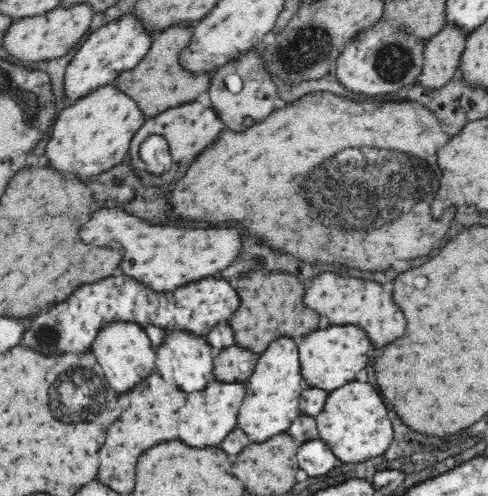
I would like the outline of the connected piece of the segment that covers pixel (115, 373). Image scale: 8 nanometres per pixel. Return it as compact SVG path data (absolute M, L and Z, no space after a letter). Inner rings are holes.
M114 322L102 326L92 340L90 349L99 364L99 369L104 372L108 384L116 392L128 392L146 378L150 372L155 372L156 349L145 331L145 327L134 322Z

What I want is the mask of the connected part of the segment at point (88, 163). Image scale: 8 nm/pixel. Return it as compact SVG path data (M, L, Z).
M114 84L96 88L90 94L68 104L60 112L60 116L54 124L52 136L48 140L48 146L46 146L46 156L52 164L52 168L56 168L58 172L74 172L74 174L80 174L80 176L92 176L92 174L106 172L112 166L116 166L128 158L130 143L147 119L136 105L136 100L132 100L130 96Z

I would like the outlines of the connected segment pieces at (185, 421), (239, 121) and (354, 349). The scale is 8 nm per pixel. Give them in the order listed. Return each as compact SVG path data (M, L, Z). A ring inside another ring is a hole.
M215 379L206 384L206 388L187 394L186 406L180 410L180 440L194 448L220 444L222 438L236 426L236 416L245 397L245 385Z
M259 47L247 51L245 54L238 56L238 59L230 60L226 62L218 71L211 76L210 83L210 100L212 100L212 109L218 112L218 116L222 116L224 124L230 128L230 130L246 130L250 124L266 118L272 110L274 110L274 98L278 94L276 90L276 82L270 78L270 72L266 72L264 68L264 62L262 62L262 52ZM230 74L236 74L242 88L238 92L232 92L226 84L224 78L228 78Z
M353 324L330 325L326 330L316 330L312 334L306 334L298 344L304 384L330 392L352 382L356 374L368 364L370 346L372 344L366 332Z

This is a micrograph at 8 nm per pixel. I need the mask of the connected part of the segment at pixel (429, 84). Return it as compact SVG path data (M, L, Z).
M446 25L426 43L424 48L424 68L416 84L420 83L426 89L436 89L446 86L458 76L460 61L468 32L457 25Z

